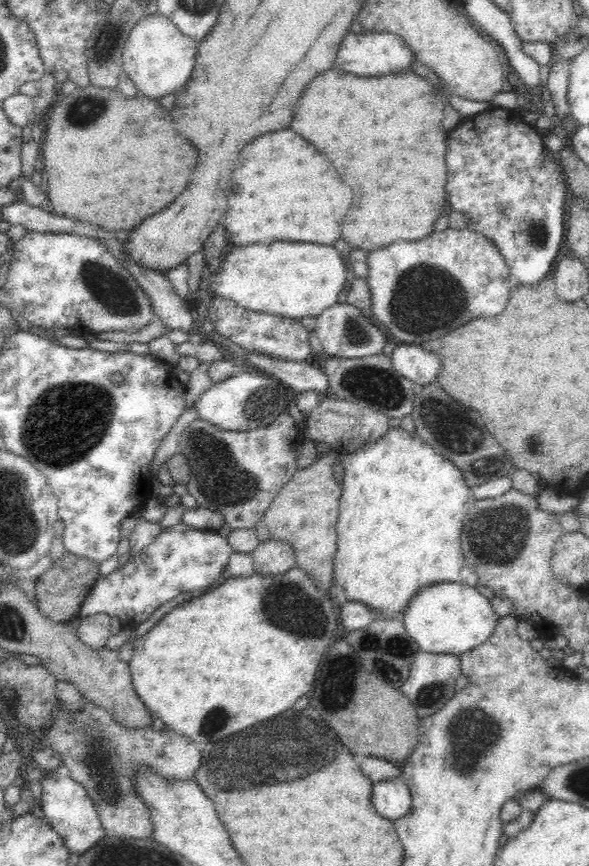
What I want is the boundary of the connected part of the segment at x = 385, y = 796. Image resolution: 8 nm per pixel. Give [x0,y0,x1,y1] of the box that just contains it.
[370,775,412,822]

